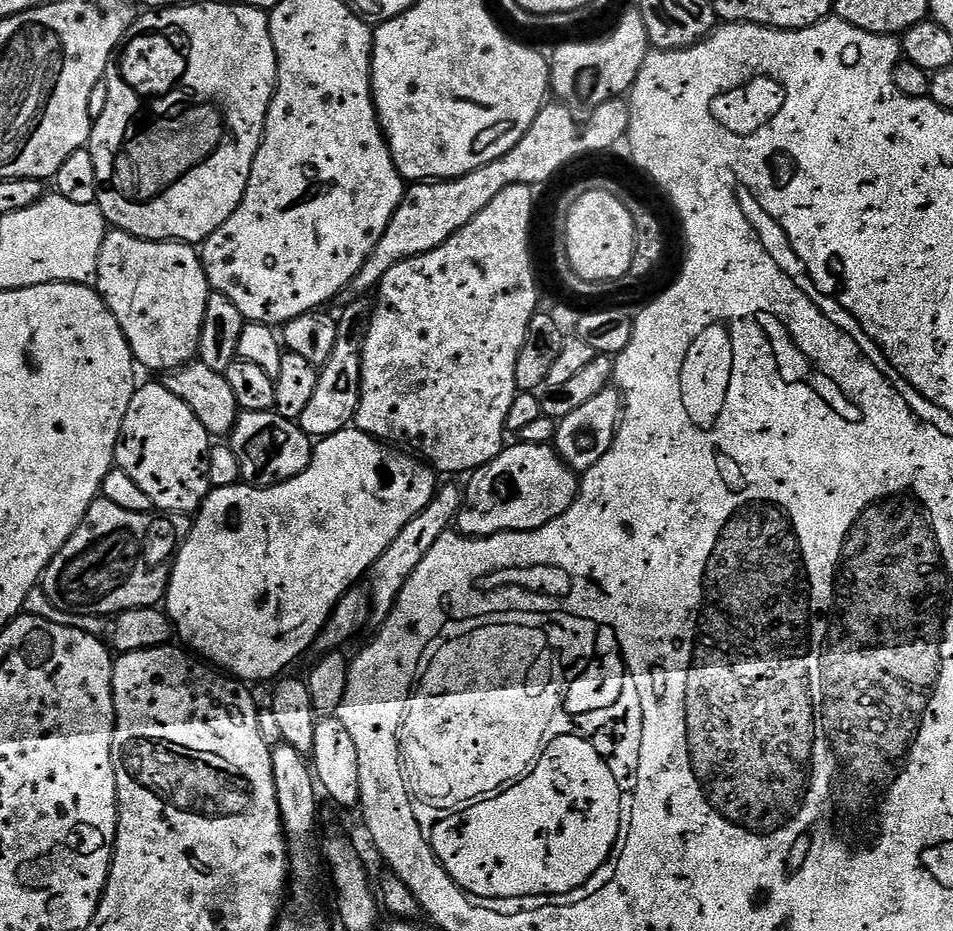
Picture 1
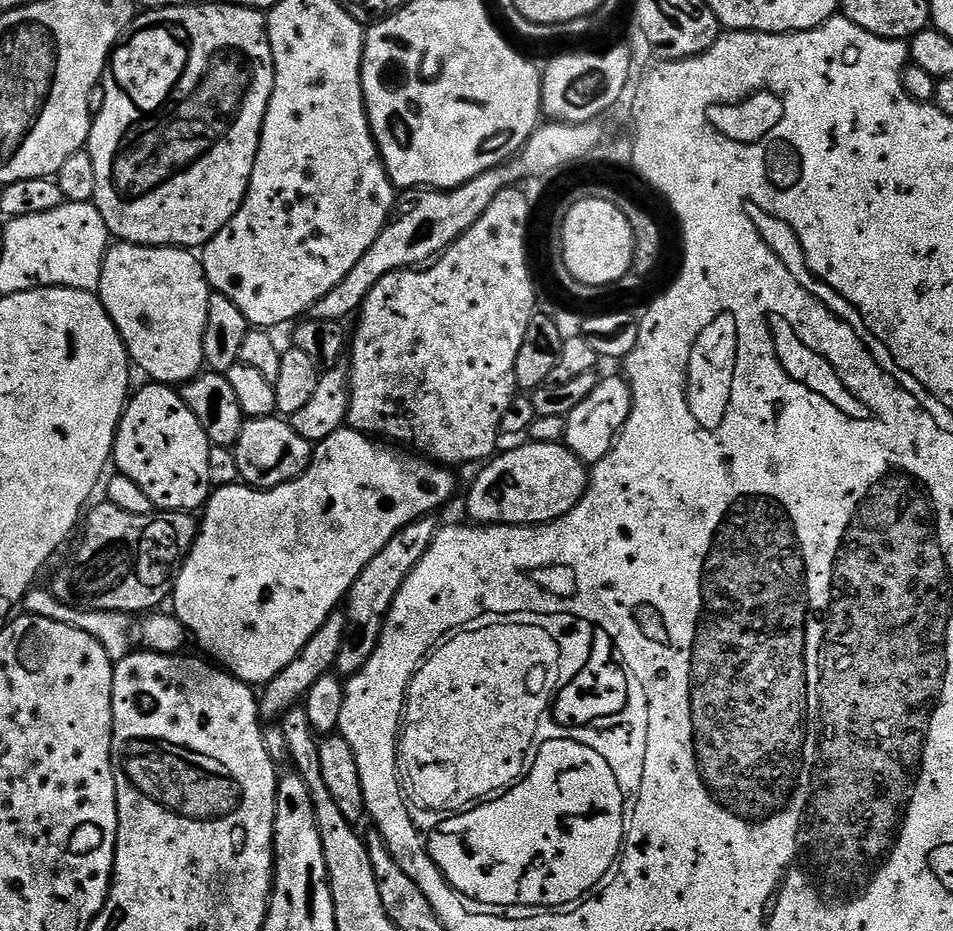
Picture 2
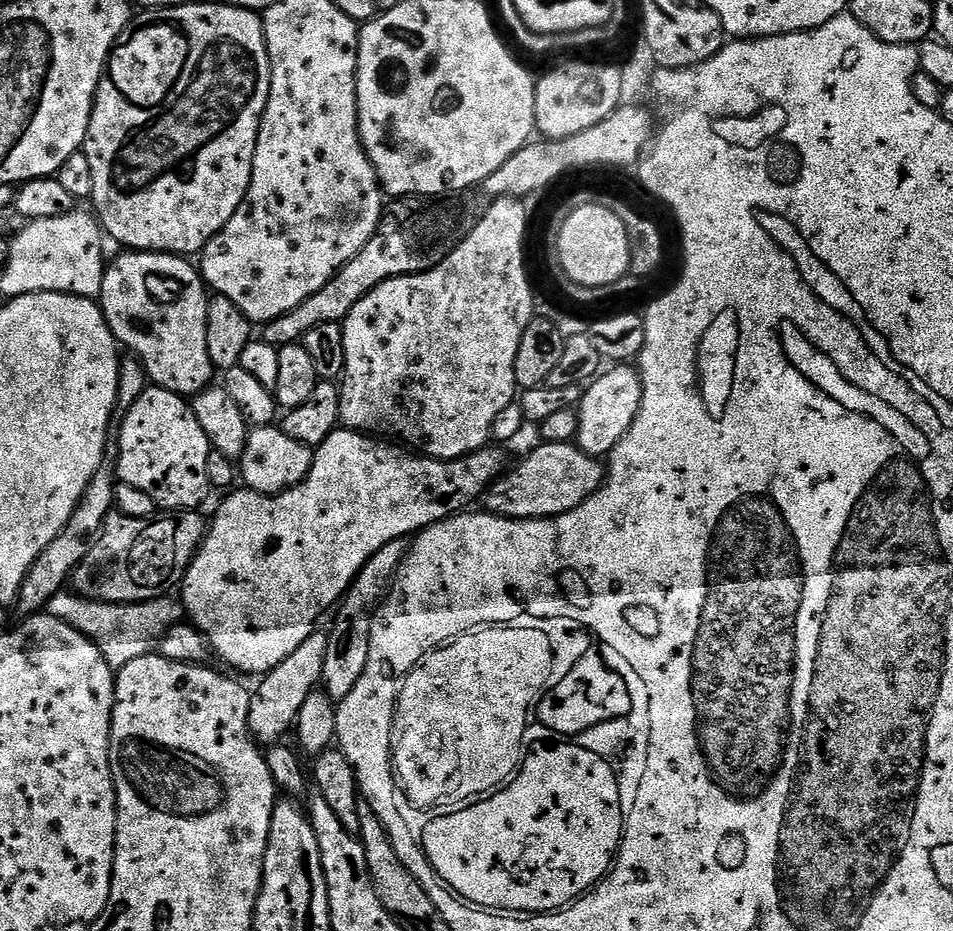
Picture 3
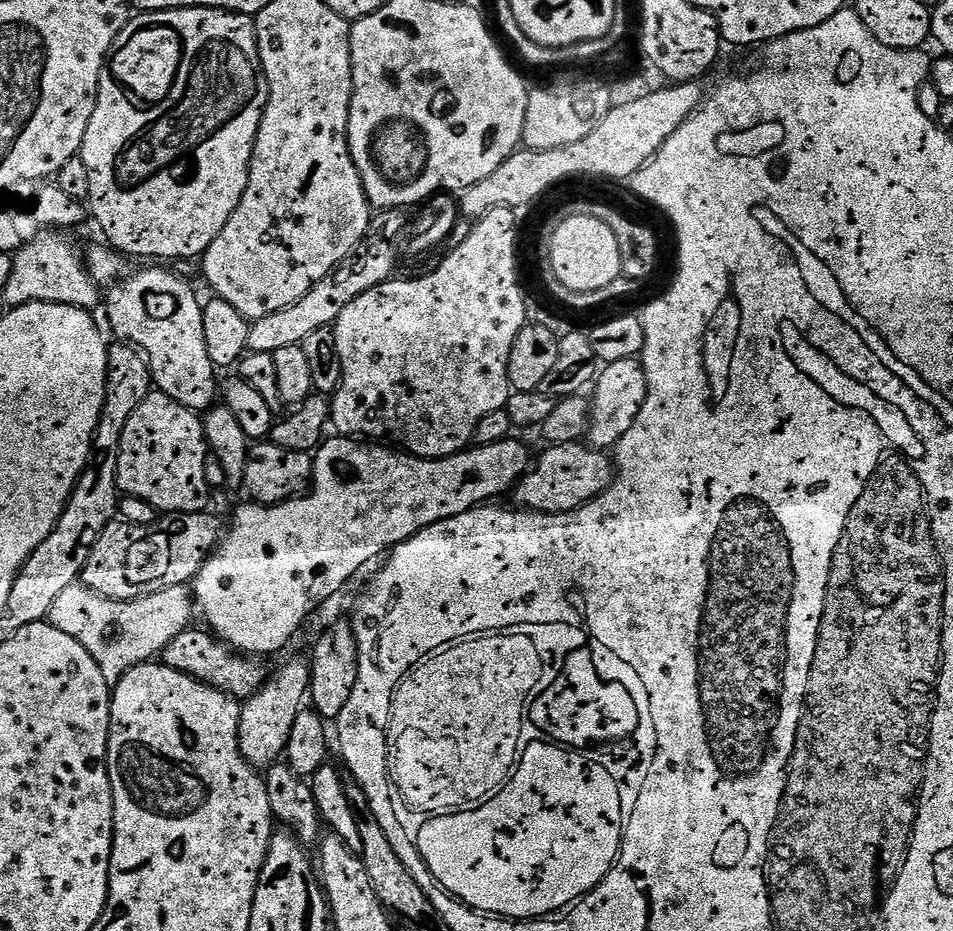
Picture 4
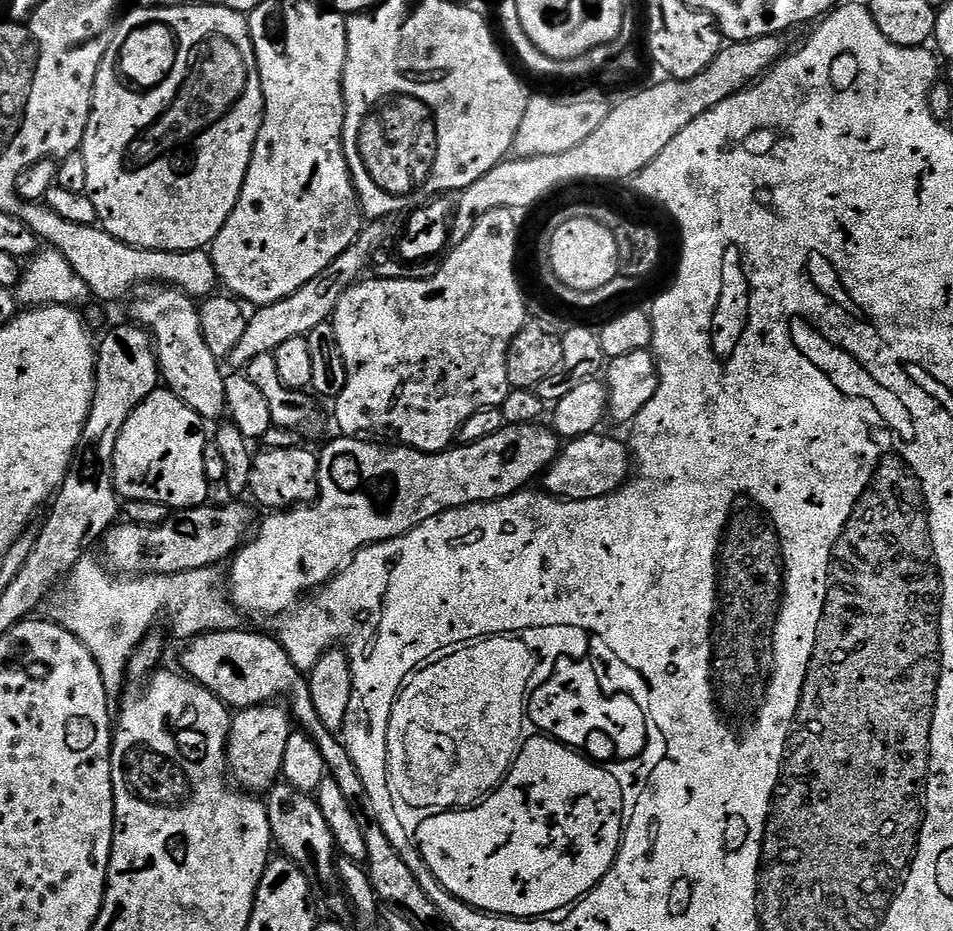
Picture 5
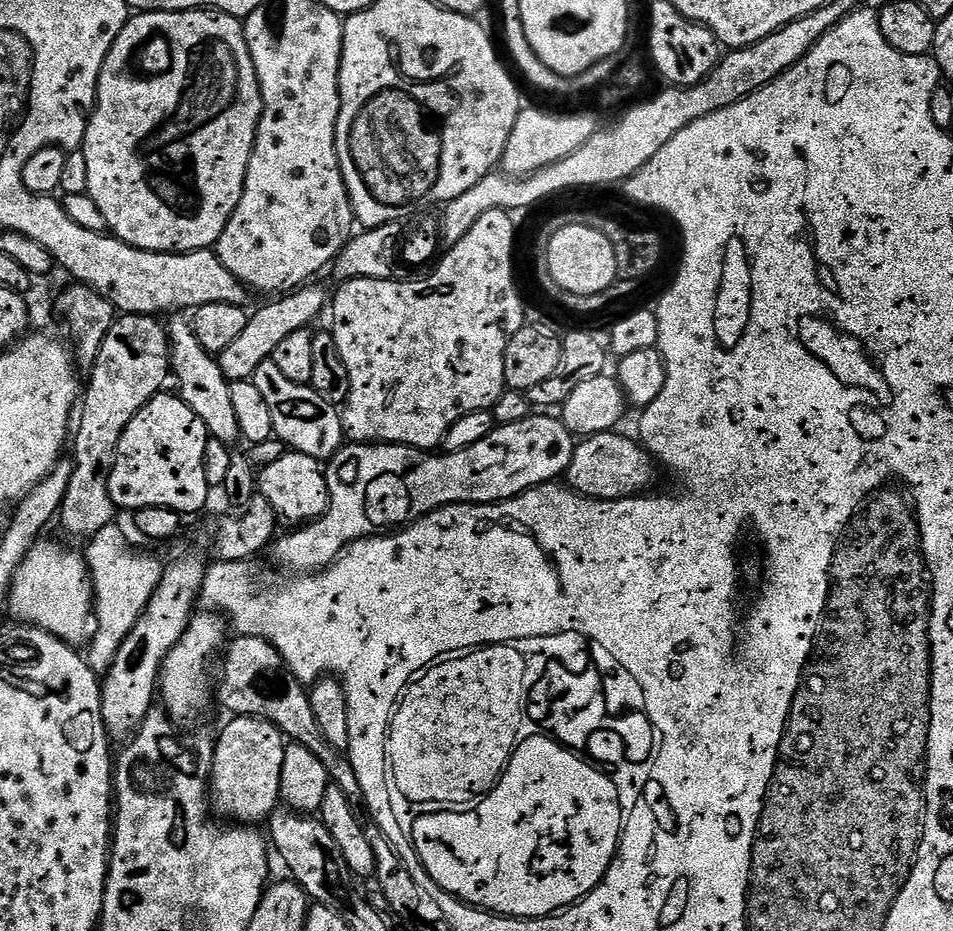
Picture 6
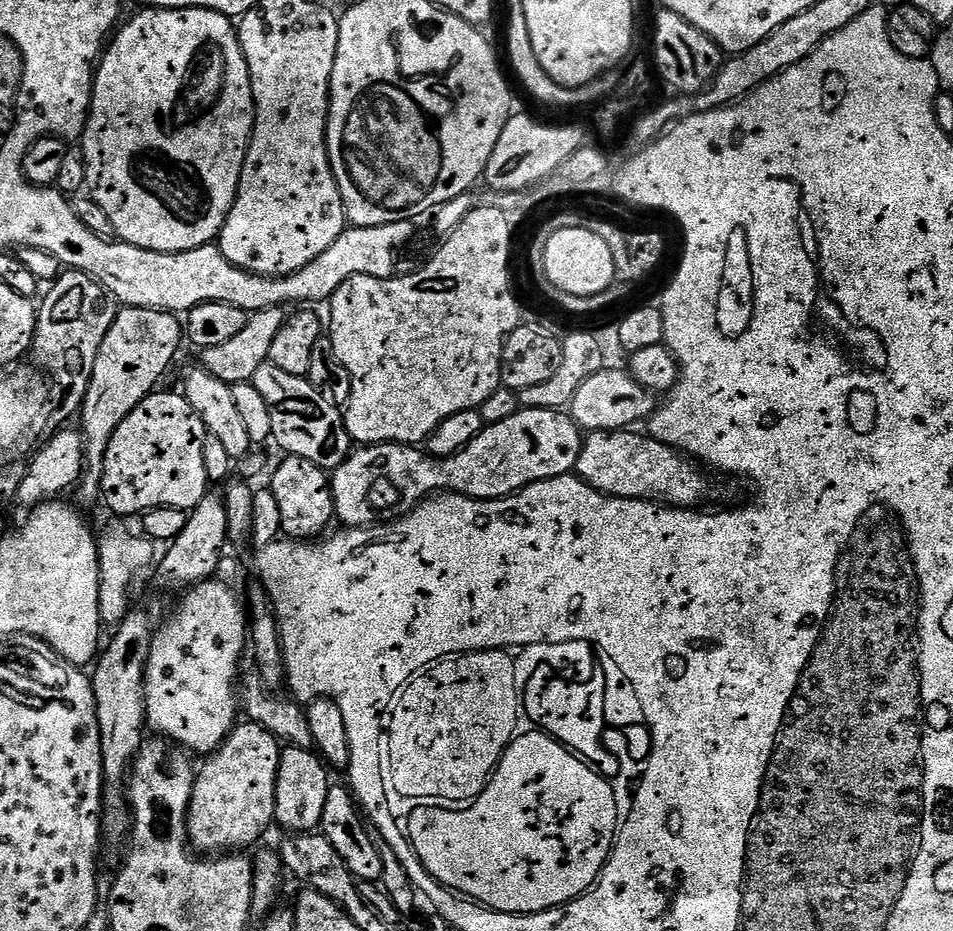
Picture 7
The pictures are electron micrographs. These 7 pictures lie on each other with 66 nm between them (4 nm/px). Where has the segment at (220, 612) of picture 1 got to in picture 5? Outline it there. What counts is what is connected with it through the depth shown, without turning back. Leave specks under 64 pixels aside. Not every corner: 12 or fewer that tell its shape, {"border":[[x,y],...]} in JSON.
{"border":[[551,427],[416,452],[335,438],[318,499],[265,515],[226,576],[291,613],[357,552],[527,489]]}

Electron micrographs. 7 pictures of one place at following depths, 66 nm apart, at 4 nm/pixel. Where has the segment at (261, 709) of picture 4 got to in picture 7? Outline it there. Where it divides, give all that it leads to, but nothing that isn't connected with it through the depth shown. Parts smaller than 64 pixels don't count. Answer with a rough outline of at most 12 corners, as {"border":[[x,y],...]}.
{"border":[[240,722],[199,765],[188,843],[248,850],[273,827],[281,741]]}

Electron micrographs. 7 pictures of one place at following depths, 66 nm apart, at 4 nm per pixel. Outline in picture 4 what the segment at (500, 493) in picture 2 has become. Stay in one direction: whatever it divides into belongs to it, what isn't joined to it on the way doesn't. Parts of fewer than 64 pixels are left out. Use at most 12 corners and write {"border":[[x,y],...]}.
{"border":[[553,444],[514,485],[521,509],[573,512],[612,485],[614,460]]}

